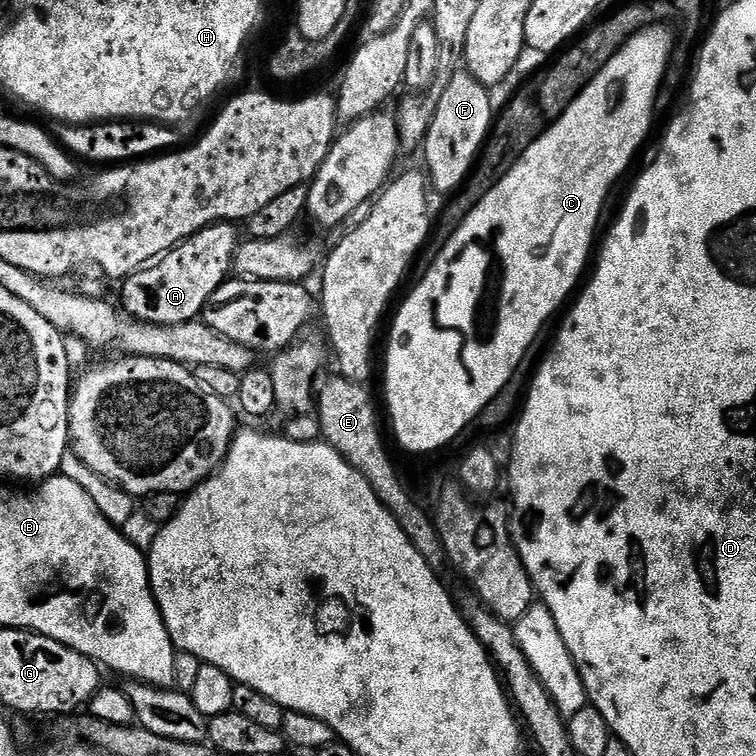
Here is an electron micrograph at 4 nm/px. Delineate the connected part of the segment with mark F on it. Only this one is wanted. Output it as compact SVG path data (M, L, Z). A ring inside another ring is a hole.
M457 70L450 78L446 90L442 90L442 98L438 98L436 113L430 122L430 130L424 135L422 145L424 160L428 163L429 174L432 175L432 182L430 178L430 184L433 189L436 187L440 192L452 194L468 179L480 155L480 150L484 147L484 141L488 138L488 132L492 128L492 121L494 119L492 95L493 93L485 88L482 82L475 80L466 70Z

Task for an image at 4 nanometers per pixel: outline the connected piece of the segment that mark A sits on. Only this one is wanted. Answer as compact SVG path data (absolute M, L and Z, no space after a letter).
M232 222L212 224L177 244L155 262L123 277L119 300L123 311L147 324L181 324L197 319L210 294L229 279L238 243L236 228Z

